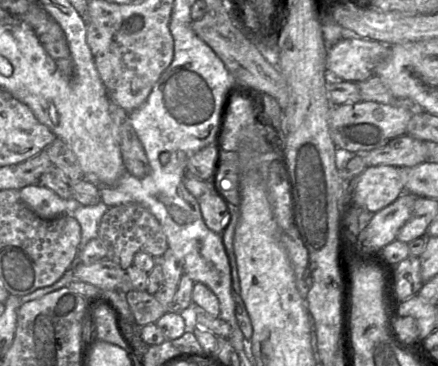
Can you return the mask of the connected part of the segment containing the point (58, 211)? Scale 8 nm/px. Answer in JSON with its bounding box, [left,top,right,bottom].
[19,184,82,219]

